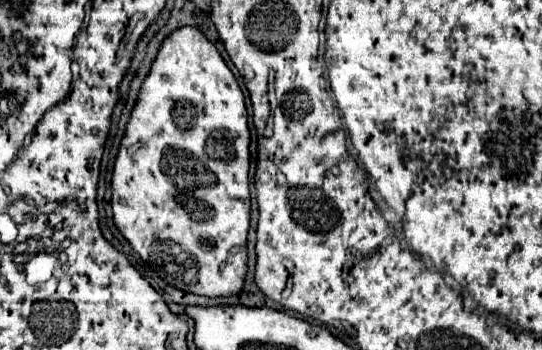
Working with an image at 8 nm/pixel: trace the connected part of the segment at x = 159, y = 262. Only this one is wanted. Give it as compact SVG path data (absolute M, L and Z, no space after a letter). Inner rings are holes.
M179 26L173 30L159 46L159 52L155 60L151 62L151 70L147 78L143 80L143 86L139 90L137 102L129 114L125 134L119 144L117 160L113 166L113 176L111 176L111 208L113 208L113 222L119 228L119 232L129 240L133 250L157 272L157 274L171 274L175 280L173 284L181 282L177 286L179 290L201 294L201 296L229 296L229 294L239 294L243 286L243 278L247 272L247 230L249 230L249 128L247 128L247 110L245 110L245 98L243 92L233 76L233 72L227 68L225 60L221 58L219 50L205 38L201 30L195 26ZM225 130L231 134L231 152L227 158L213 158L207 154L207 140L213 132Z

